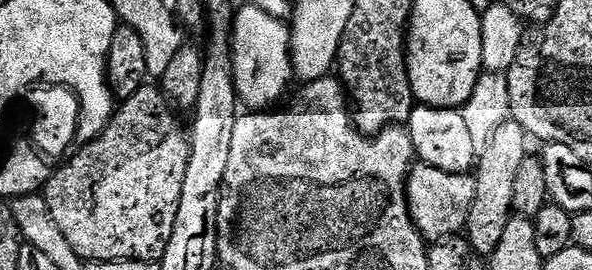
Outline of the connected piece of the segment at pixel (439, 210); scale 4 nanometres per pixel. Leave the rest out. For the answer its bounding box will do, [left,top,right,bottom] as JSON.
[404,164,476,243]

